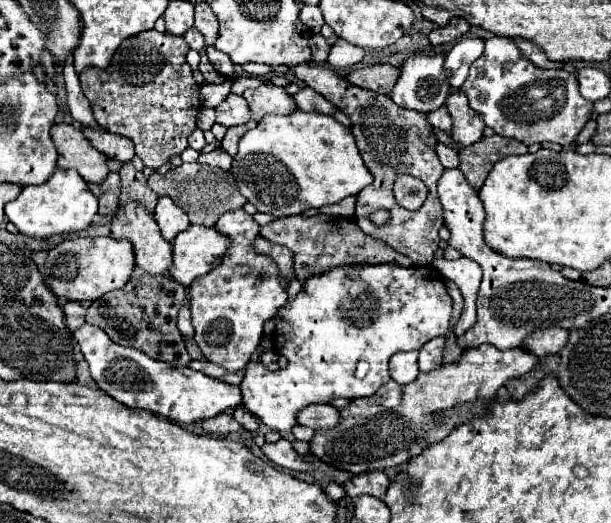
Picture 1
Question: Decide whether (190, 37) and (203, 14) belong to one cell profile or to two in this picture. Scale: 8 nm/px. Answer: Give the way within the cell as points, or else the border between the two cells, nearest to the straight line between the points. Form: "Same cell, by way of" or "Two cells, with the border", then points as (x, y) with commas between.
Two cells, with the border (194, 27), (204, 36), (206, 47)

